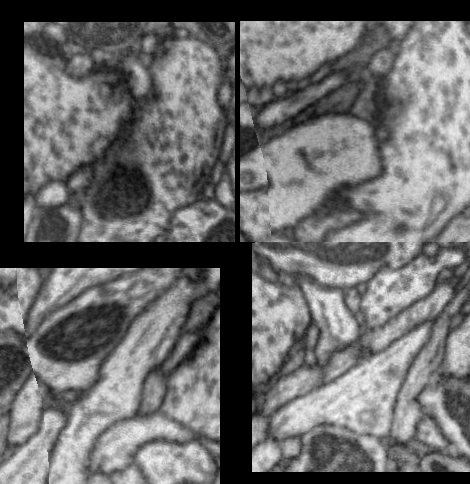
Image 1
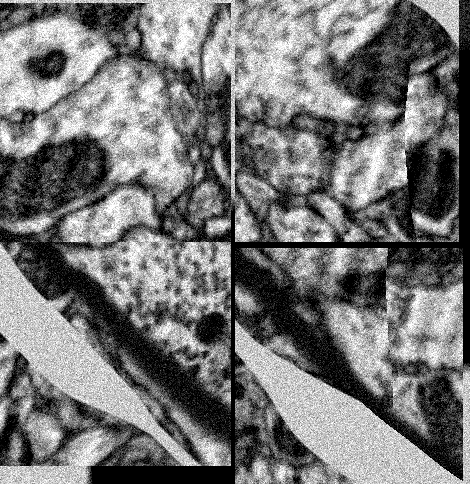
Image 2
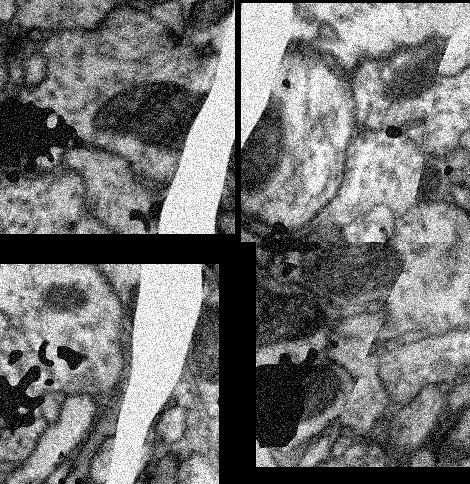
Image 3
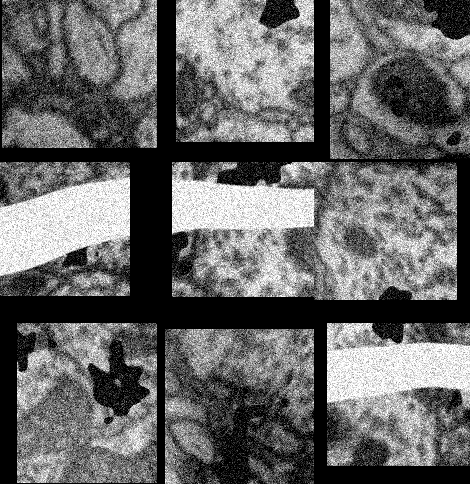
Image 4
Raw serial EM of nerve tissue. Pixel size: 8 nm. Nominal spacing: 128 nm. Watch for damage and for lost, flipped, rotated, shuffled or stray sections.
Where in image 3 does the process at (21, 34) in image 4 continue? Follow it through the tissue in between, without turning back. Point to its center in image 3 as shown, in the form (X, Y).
(469, 392)

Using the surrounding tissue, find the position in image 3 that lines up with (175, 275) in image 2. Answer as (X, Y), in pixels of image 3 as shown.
(12, 228)

